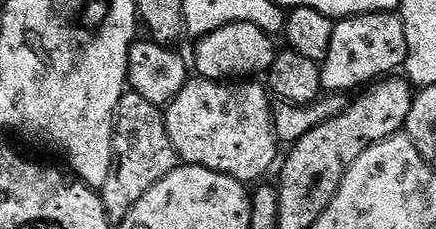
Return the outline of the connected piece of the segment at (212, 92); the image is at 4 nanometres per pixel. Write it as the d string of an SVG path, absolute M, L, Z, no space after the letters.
M202 78L188 79L187 85L181 90L181 94L177 94L177 98L173 98L173 102L167 105L165 109L169 142L173 142L179 159L184 165L196 164L202 168L232 176L234 180L262 181L266 177L263 175L271 167L274 169L280 159L281 145L275 139L275 127L271 117L272 107L272 97L262 83L220 82Z

